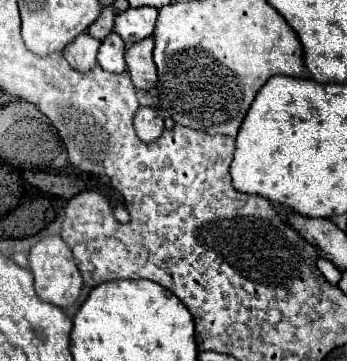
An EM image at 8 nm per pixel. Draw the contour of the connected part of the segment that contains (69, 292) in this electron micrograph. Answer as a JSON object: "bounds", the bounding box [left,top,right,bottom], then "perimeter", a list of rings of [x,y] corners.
{"bounds":[29,235,83,309],"perimeter":[[[49,235],[49,237],[41,239],[29,253],[29,267],[35,277],[35,291],[43,301],[57,305],[61,309],[71,307],[75,303],[75,299],[81,293],[83,279],[81,279],[81,273],[73,261],[69,245],[61,239],[61,235]]]}

